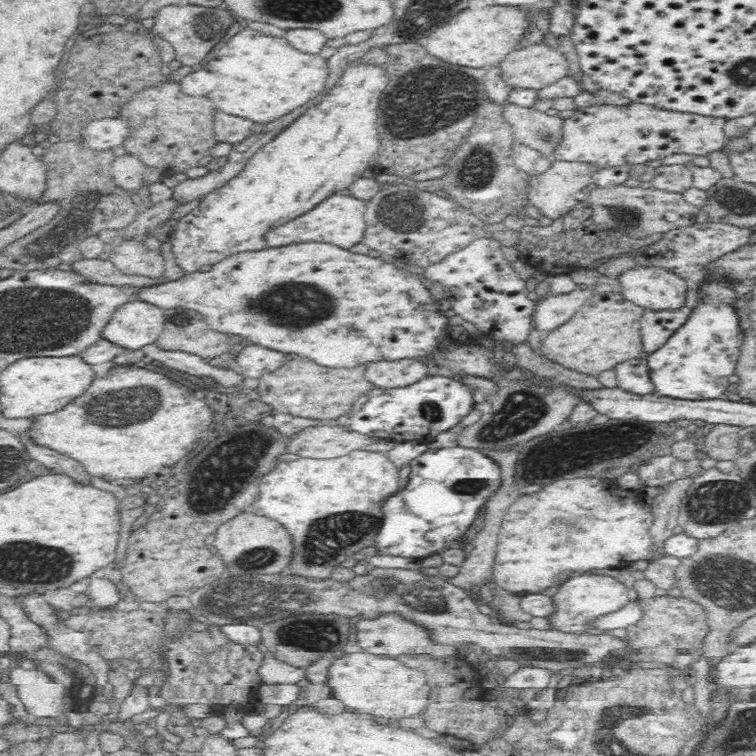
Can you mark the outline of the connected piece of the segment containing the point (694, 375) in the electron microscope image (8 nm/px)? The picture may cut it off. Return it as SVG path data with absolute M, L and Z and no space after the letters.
M710 272L708 276L704 276L703 282L704 284L700 284L700 293L698 292L699 304L691 310L687 322L674 332L662 350L654 352L654 356L650 356L650 360L648 360L650 362L649 375L656 392L671 399L724 398L724 392L730 384L728 378L735 373L742 342L740 339L742 330L739 326L739 316L736 309L738 300L736 300L736 292L734 291L734 284L738 281L730 281L726 274Z

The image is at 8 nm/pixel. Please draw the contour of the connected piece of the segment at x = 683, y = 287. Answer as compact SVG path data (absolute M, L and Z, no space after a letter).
M659 267L628 269L618 280L624 298L644 310L678 309L687 298L687 282Z

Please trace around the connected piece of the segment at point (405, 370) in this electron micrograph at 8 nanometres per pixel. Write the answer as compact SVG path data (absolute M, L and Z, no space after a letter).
M414 358L366 364L366 378L378 388L402 388L422 380L424 376L428 376L428 368Z

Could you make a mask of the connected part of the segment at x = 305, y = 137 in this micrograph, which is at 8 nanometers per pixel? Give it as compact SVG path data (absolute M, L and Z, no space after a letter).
M359 60L346 63L346 70L339 73L342 78L337 78L334 82L336 86L326 86L330 90L316 106L308 108L306 114L302 114L296 122L284 128L274 140L270 140L270 144L258 148L236 178L200 198L201 201L195 209L177 220L169 241L172 254L182 271L194 273L202 266L214 265L228 258L232 253L266 248L266 244L262 244L262 236L270 228L302 216L302 212L308 212L310 208L314 208L314 204L326 200L326 196L349 188L362 177L362 172L373 164L381 146L378 106L382 92L388 84L388 76L384 65L360 64Z

